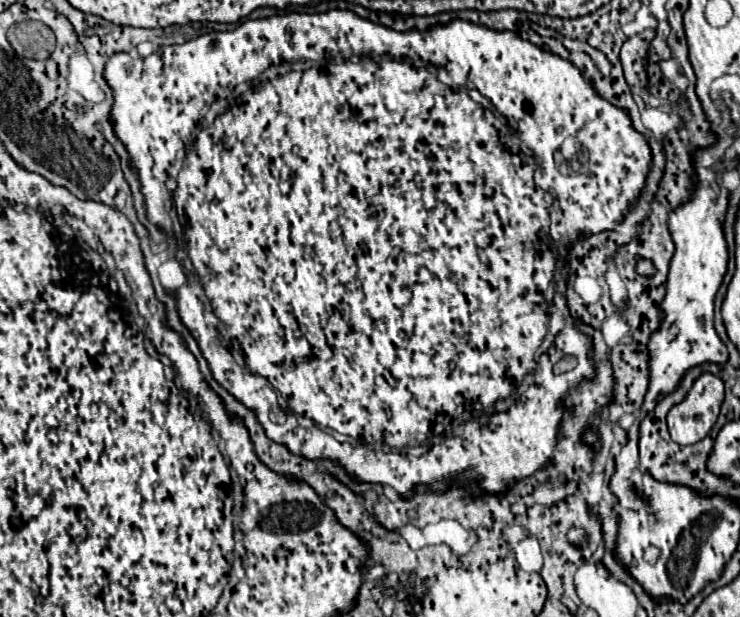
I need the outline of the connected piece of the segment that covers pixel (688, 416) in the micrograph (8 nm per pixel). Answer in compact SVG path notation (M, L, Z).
M711 373L700 374L694 380L694 384L692 384L690 392L686 394L686 398L680 404L674 404L672 410L666 416L666 422L668 422L668 430L670 430L672 440L678 442L678 444L694 444L700 438L708 436L710 428L714 426L714 422L716 422L716 418L719 416L724 396L724 383L719 377Z

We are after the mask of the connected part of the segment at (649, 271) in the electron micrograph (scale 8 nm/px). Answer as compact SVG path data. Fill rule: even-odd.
M638 258L638 260L636 260L636 272L638 272L640 276L644 276L644 278L650 278L650 276L656 274L656 268L654 268L652 260L648 260L648 258Z

